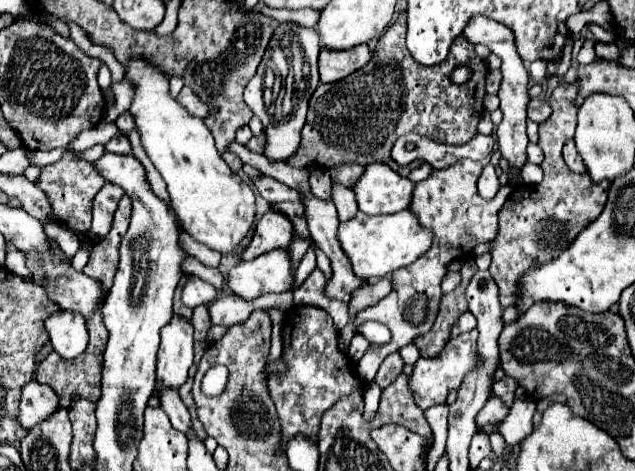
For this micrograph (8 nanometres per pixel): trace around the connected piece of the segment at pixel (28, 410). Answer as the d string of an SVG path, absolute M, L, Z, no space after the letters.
M30 381L22 387L22 401L20 401L20 425L22 427L36 427L42 419L48 419L58 411L58 395L52 387L40 385L38 381Z

